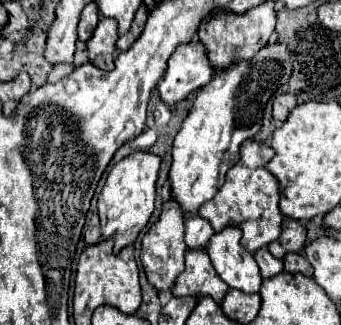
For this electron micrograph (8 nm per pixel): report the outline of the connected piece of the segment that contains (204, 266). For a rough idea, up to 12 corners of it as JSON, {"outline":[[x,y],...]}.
{"outline":[[205,248],[187,250],[173,296],[211,296],[229,286],[217,276]]}

